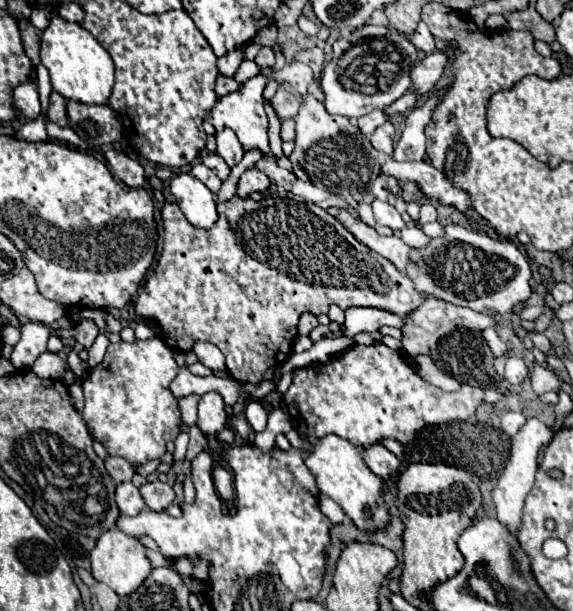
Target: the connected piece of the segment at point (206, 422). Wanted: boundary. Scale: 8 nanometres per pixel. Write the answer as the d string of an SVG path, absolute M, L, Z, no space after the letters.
M208 392L200 398L198 404L198 428L208 434L214 436L216 432L220 432L226 424L226 412L224 412L224 400L218 392Z

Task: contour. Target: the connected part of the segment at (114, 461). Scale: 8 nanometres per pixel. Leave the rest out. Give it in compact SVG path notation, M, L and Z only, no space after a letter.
M108 456L108 458L104 460L104 464L106 464L106 470L108 470L108 474L114 478L116 484L130 482L132 476L134 476L134 472L136 472L134 466L128 464L128 460L118 458L118 456Z

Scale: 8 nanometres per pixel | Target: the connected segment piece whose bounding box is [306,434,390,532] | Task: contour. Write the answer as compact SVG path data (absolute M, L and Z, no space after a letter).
M324 436L316 446L308 448L310 456L306 458L306 466L316 476L316 484L320 492L332 498L346 516L364 532L376 532L390 524L390 514L386 502L382 498L382 478L378 478L370 468L364 464L356 446L348 444L348 440L338 436Z

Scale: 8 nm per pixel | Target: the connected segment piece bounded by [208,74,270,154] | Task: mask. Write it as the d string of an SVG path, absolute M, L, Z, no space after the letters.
M264 74L252 76L250 80L240 84L240 88L236 92L230 92L228 96L220 96L218 104L214 106L214 110L210 112L210 118L208 118L210 124L216 128L216 132L230 128L236 132L244 150L260 148L264 154L270 150L268 148L268 118L264 112L264 98L262 98L266 82L268 82L268 78Z

